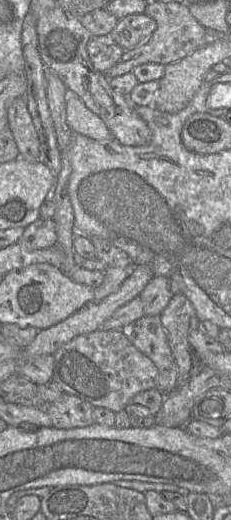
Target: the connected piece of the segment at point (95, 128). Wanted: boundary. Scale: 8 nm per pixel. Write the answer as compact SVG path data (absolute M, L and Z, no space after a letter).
M72 91L66 92L66 119L73 133L97 141L115 139L104 121L93 113Z

